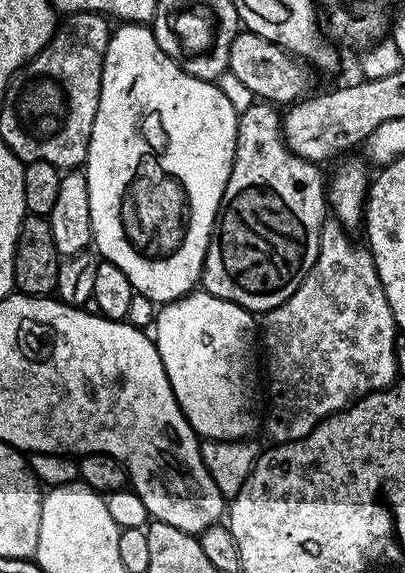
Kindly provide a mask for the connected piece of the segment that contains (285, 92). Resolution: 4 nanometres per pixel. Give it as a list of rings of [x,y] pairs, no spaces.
[[[239,31],[236,39],[232,39],[232,48],[228,50],[228,63],[230,64],[228,72],[236,75],[236,79],[242,80],[259,102],[289,107],[307,96],[306,84],[310,81],[309,75],[306,74],[307,66],[293,53],[273,45],[260,35]]]

